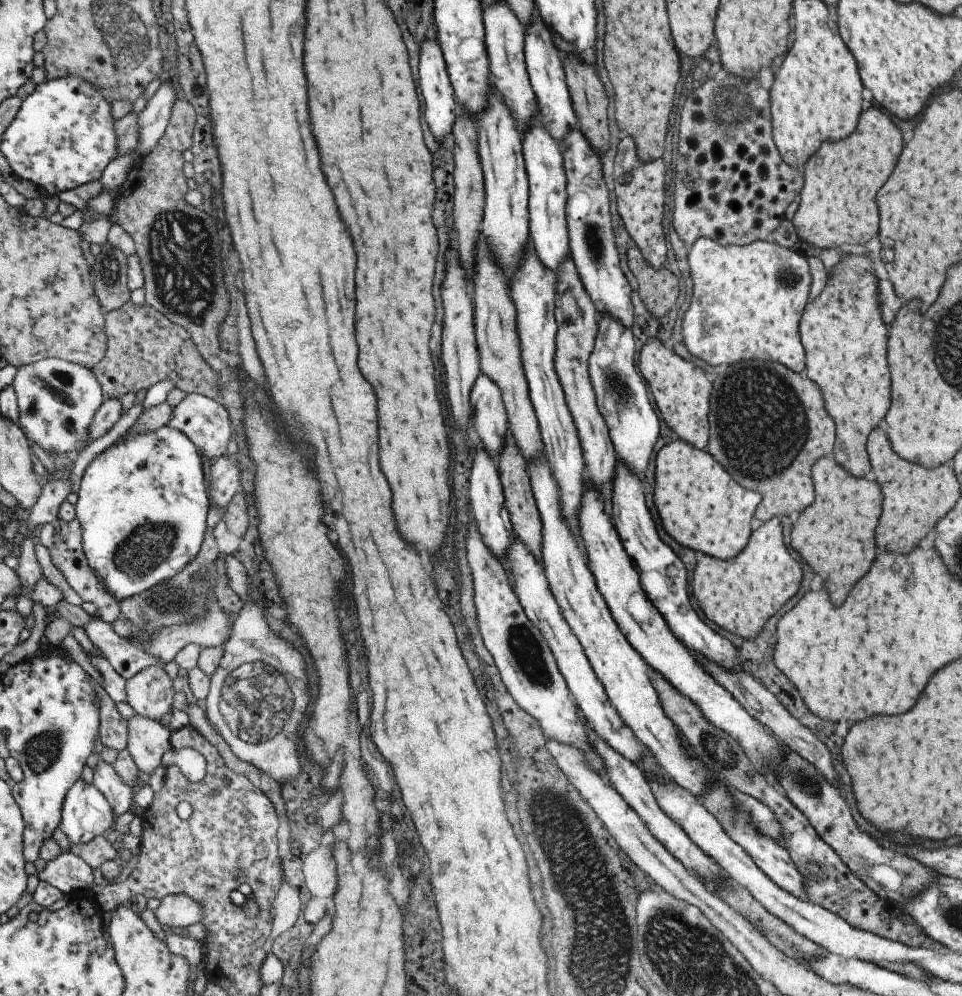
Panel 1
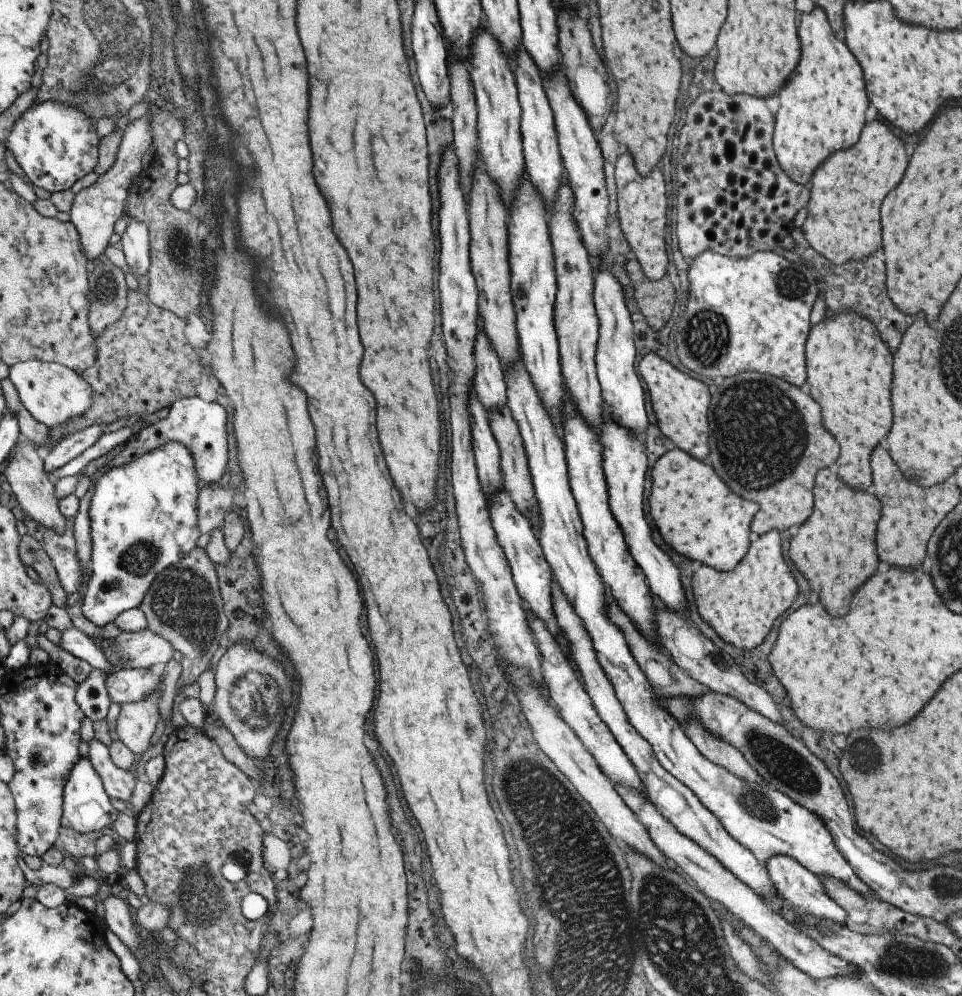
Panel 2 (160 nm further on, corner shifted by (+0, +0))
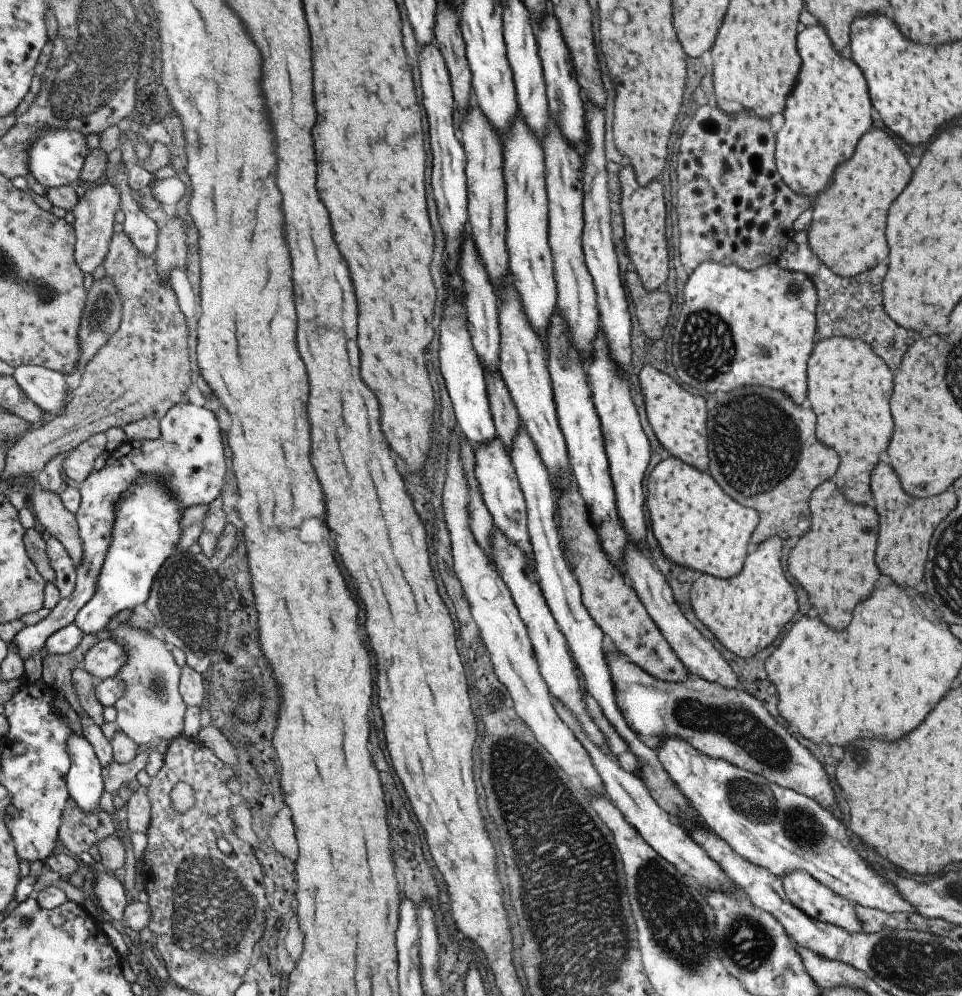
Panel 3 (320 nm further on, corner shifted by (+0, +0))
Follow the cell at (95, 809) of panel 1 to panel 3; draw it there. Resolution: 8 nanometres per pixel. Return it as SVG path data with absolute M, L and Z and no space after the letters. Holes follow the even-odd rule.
M69 733L66 740L66 753L70 765L65 773L68 796L85 812L92 812L98 806L99 796L104 790L101 766L93 747L85 740L83 735Z

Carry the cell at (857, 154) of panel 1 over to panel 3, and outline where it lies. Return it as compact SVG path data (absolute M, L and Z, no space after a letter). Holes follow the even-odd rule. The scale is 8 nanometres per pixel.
M881 130L863 134L853 156L837 166L831 184L816 194L812 219L806 230L811 252L837 276L856 277L887 258L883 236L889 204L907 186L911 168L897 144Z

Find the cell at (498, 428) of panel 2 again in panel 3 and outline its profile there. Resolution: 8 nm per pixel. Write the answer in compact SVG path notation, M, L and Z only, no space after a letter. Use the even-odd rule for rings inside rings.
M485 369L483 371L483 378L496 436L504 442L509 454L513 435L520 426L515 405L498 371L488 371Z

